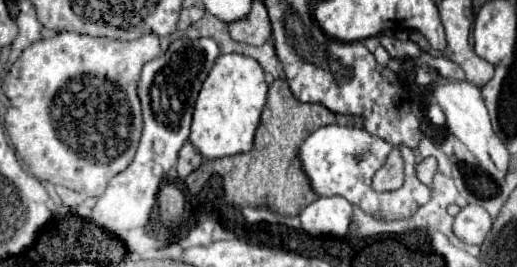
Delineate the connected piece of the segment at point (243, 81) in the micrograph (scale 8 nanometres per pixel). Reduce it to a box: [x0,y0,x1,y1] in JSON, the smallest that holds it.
[187,53,267,159]

